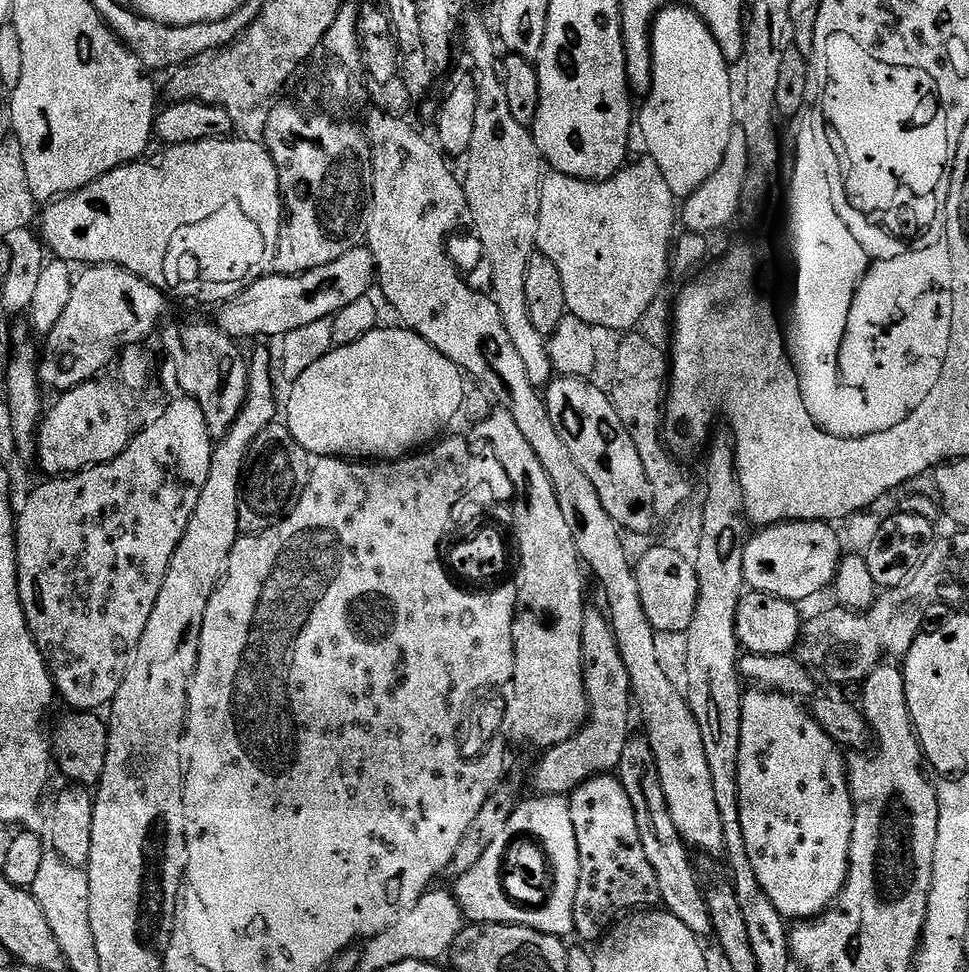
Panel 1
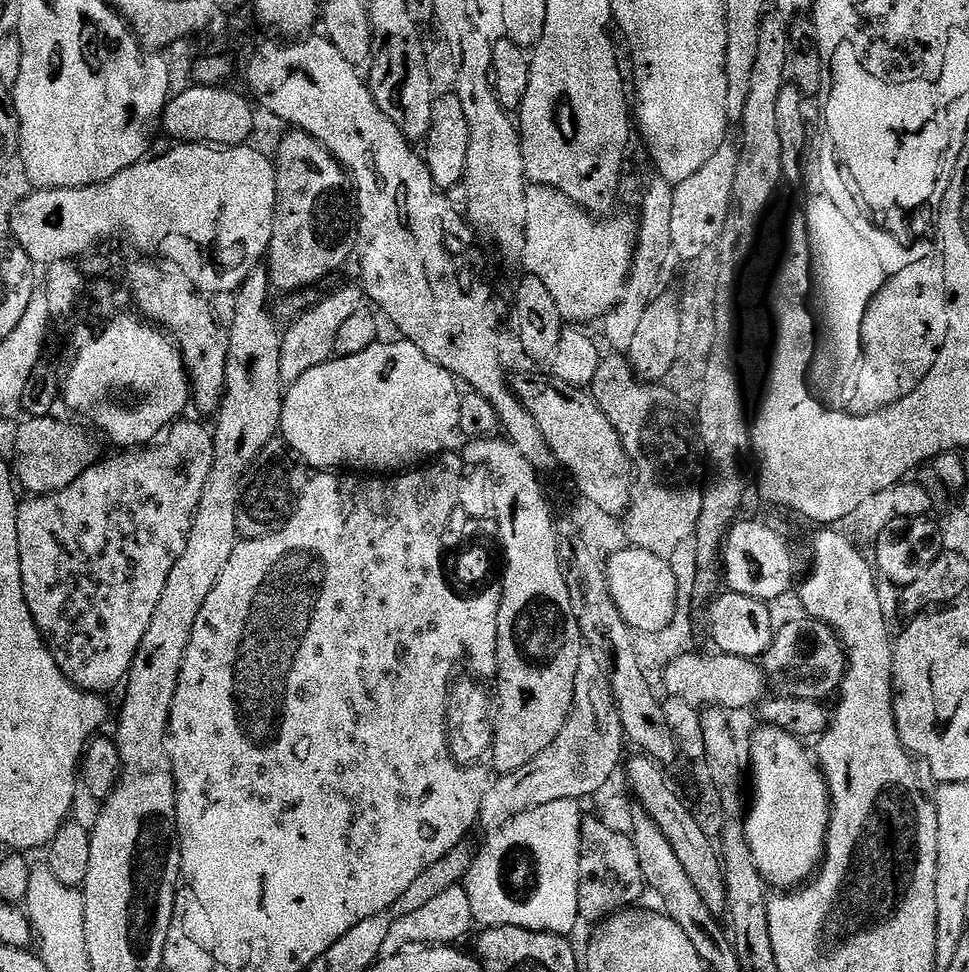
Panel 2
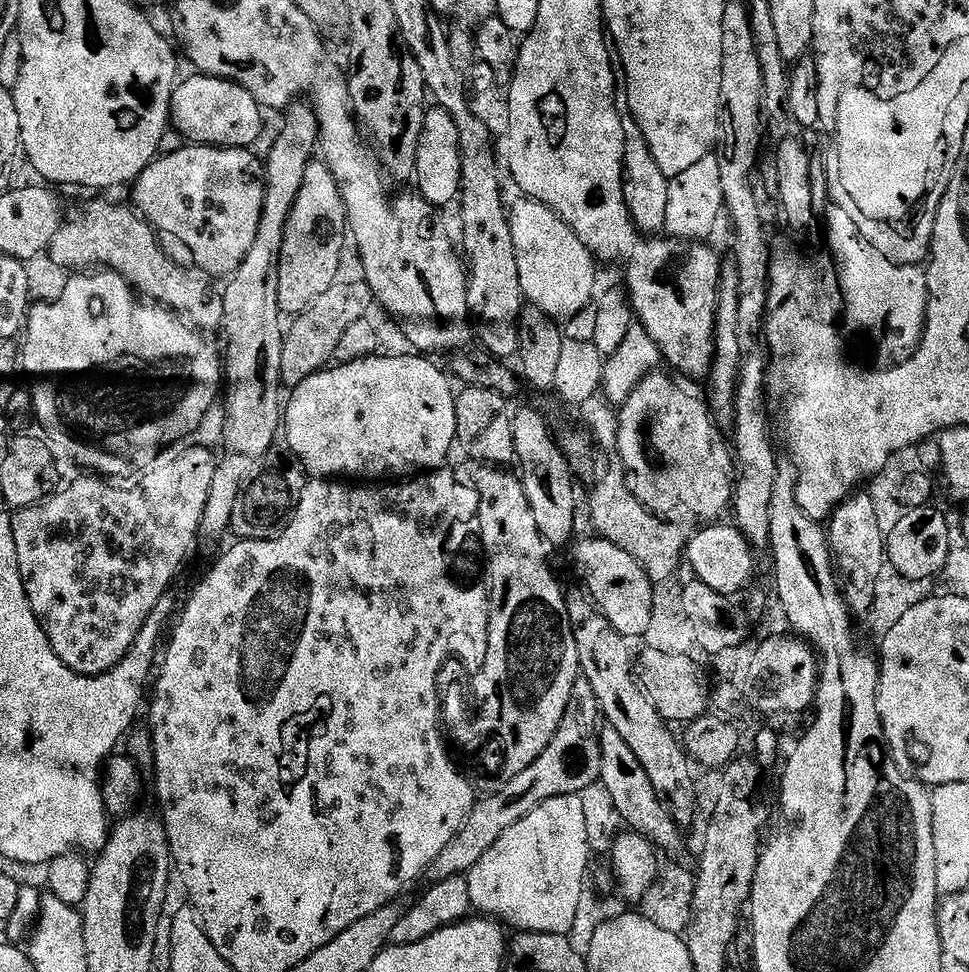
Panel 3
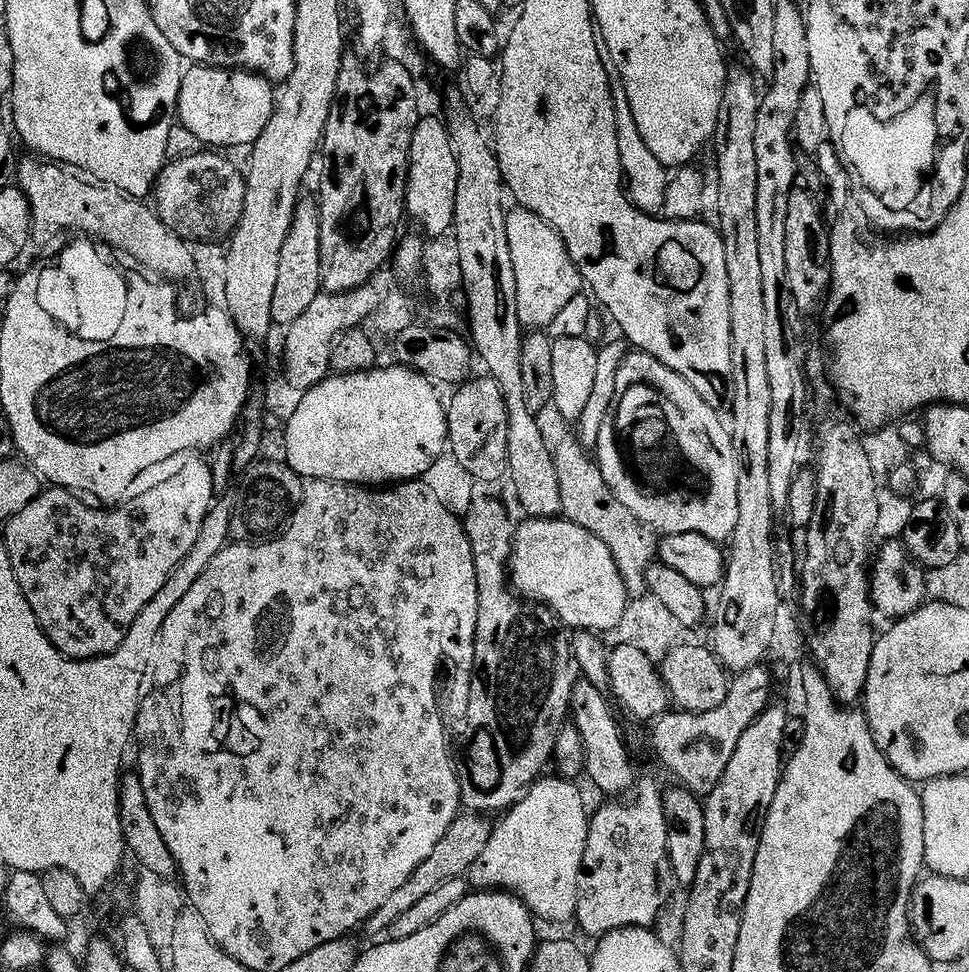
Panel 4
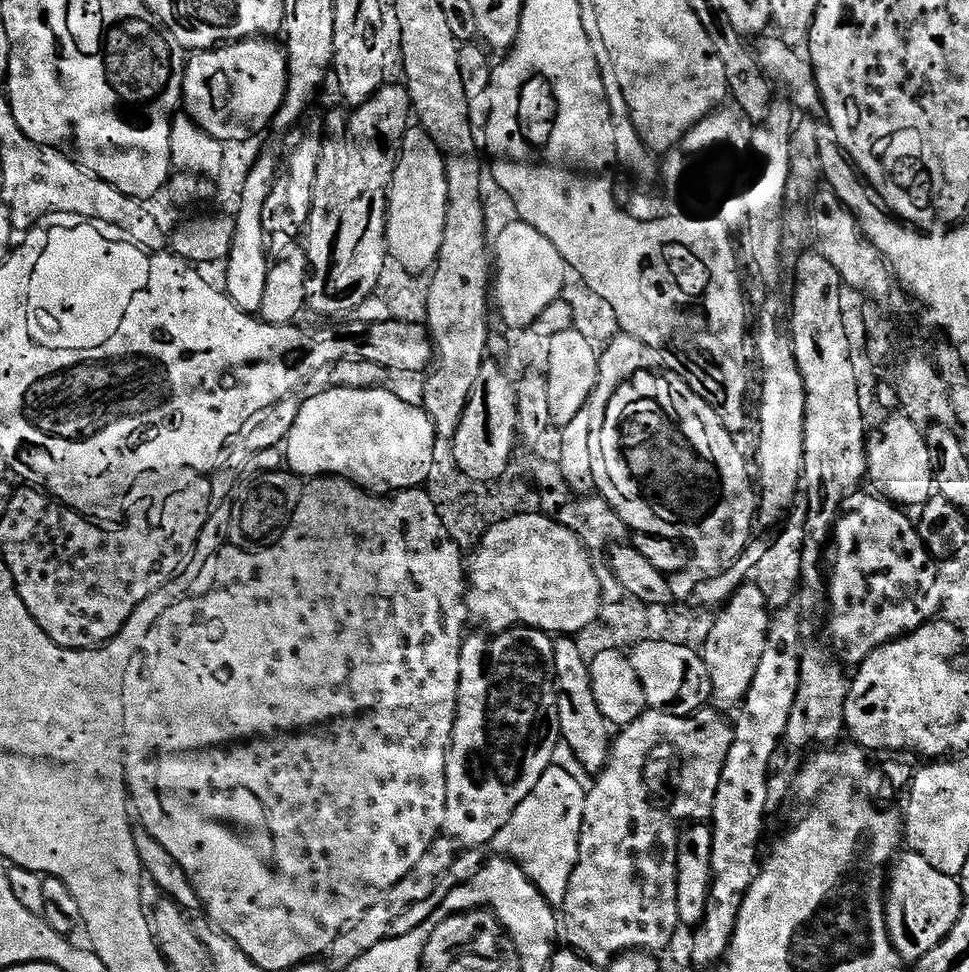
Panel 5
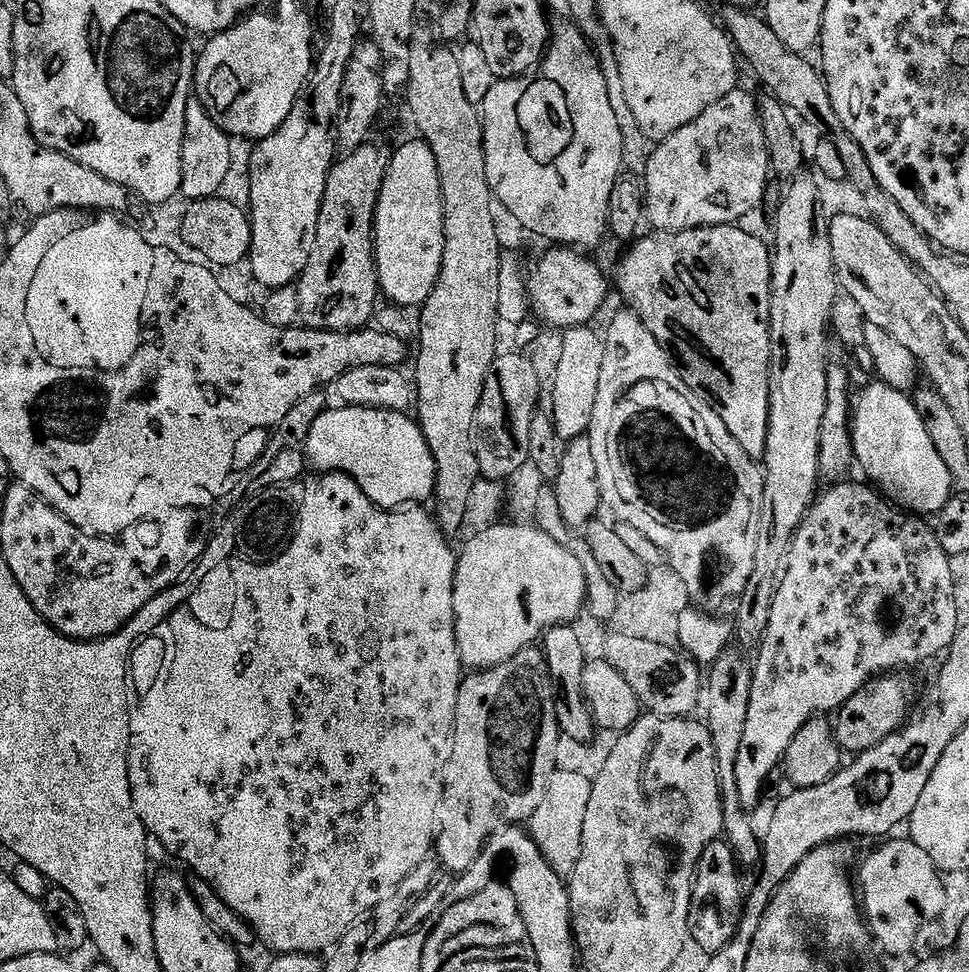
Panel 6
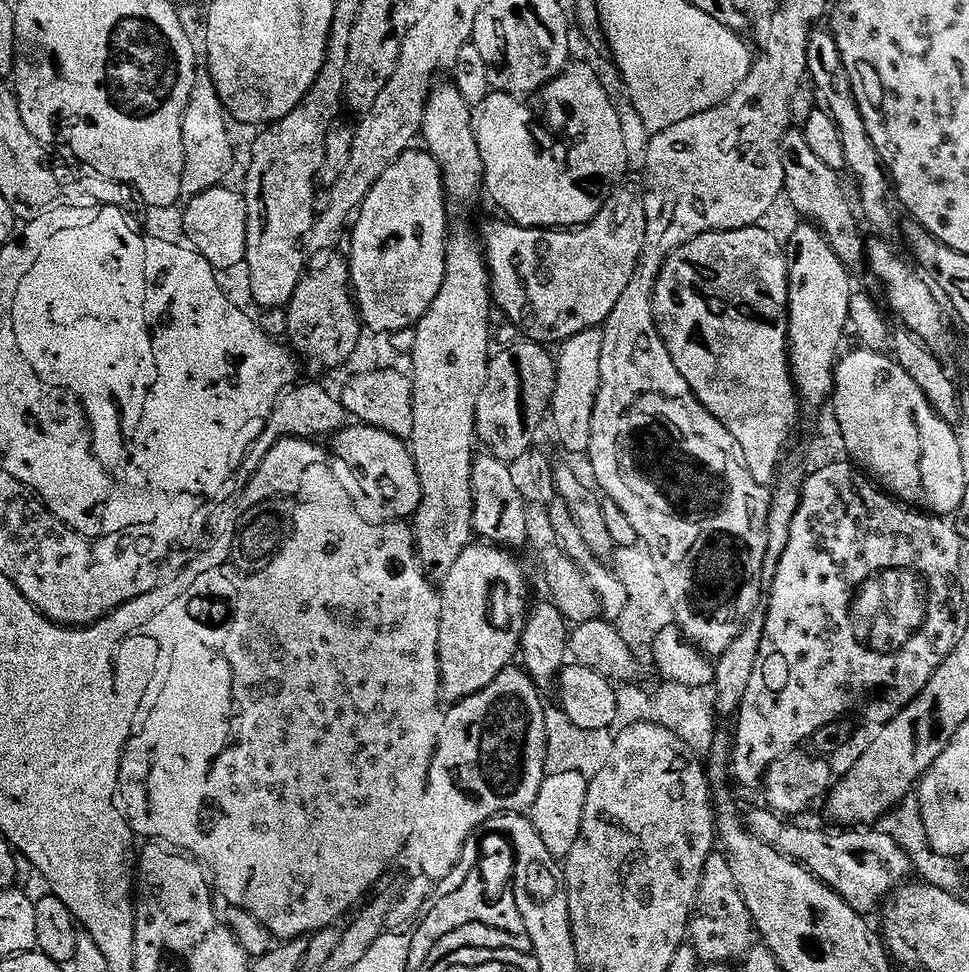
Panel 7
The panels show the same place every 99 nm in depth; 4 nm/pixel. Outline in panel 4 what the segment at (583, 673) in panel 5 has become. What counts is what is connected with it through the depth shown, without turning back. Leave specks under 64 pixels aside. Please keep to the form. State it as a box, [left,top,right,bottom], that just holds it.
[570,679,636,798]

